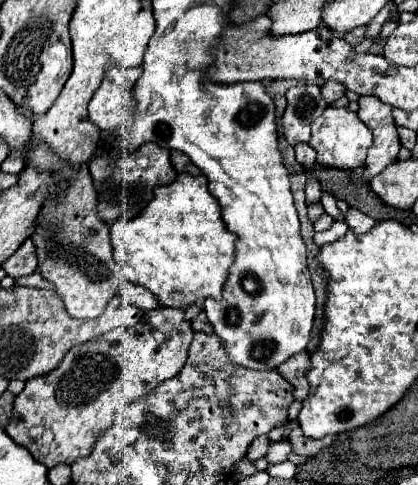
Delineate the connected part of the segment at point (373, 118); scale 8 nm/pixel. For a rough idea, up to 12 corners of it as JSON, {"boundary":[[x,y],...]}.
{"boundary":[[360,96],[358,118],[372,130],[366,178],[398,160],[392,106]]}

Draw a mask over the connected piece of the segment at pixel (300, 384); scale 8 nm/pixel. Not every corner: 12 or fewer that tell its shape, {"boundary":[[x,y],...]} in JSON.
{"boundary":[[308,352],[290,356],[280,374],[294,386],[294,400],[308,394]]}

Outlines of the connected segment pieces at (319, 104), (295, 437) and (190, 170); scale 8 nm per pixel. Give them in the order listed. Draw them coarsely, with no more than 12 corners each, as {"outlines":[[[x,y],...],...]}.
{"outlines":[[[316,84],[286,92],[282,128],[296,146],[310,140],[310,124],[326,100]],[[298,426],[290,430],[292,452],[316,456],[330,446],[336,436],[320,440],[302,436]],[[172,150],[176,172],[200,172],[184,152]]]}

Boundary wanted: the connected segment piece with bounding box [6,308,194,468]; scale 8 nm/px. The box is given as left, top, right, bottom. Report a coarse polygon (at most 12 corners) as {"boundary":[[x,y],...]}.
{"boundary":[[184,310],[74,346],[6,426],[48,468],[182,370]]}

